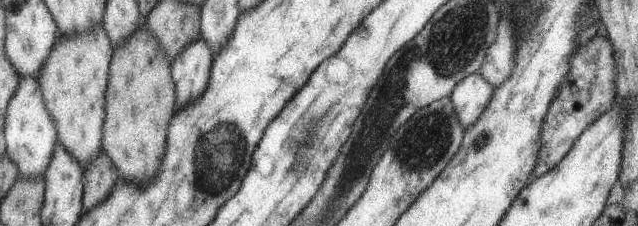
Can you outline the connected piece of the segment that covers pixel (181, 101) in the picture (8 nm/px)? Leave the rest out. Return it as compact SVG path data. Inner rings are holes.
M197 37L197 41L185 45L172 59L170 75L178 109L187 107L205 91L212 57L209 43L205 43L203 37Z

